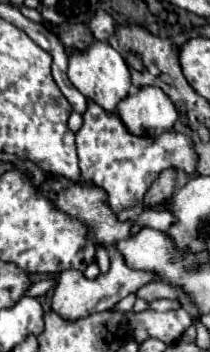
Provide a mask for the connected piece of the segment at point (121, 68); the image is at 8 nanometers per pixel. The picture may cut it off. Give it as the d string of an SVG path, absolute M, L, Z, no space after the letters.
M94 40L86 50L70 52L68 78L86 98L98 102L108 112L116 110L116 104L128 96L128 88L130 88L130 72L124 58L108 42L100 42L100 40Z

